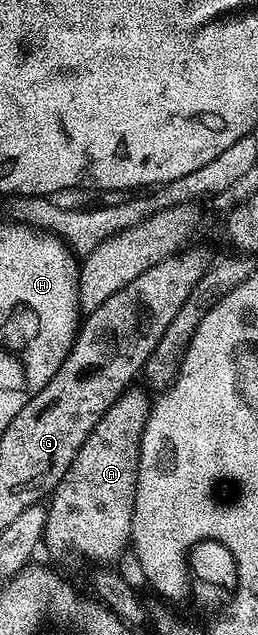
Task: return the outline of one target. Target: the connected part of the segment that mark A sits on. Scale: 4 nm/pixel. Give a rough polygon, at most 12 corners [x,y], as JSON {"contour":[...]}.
{"contour":[[152,398],[108,406],[48,497],[45,547],[110,566],[130,544]]}

